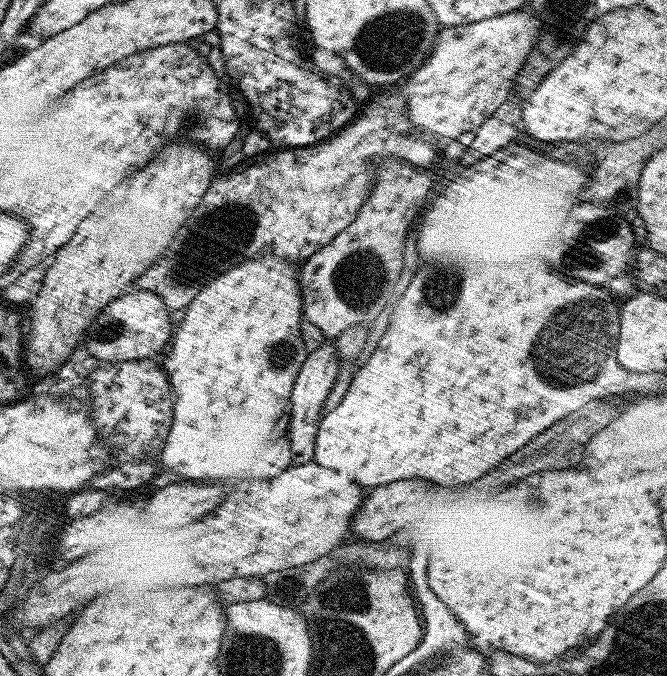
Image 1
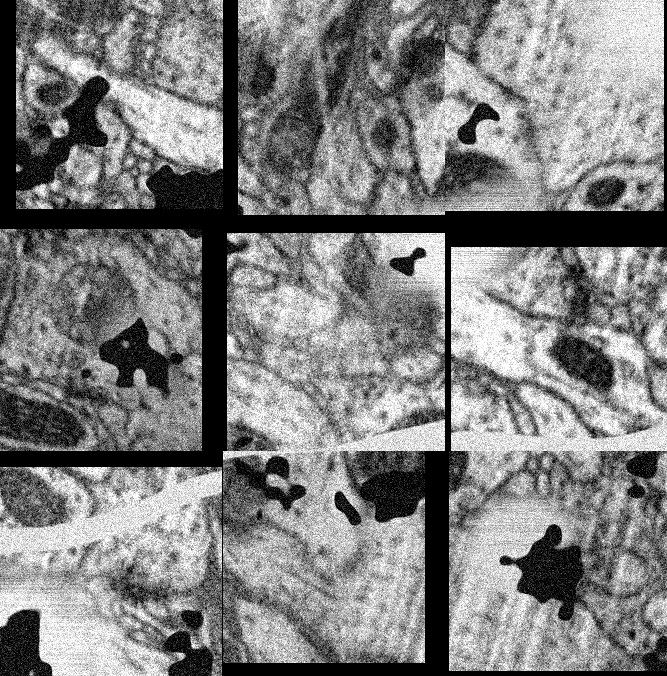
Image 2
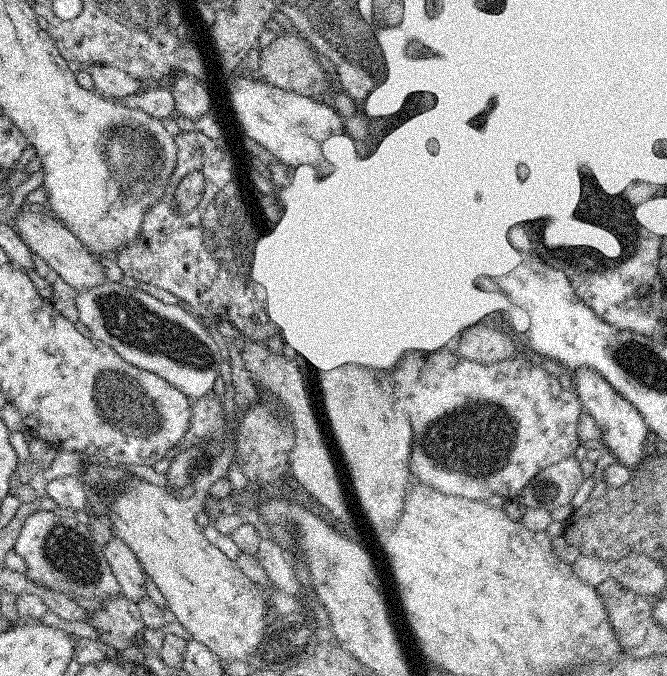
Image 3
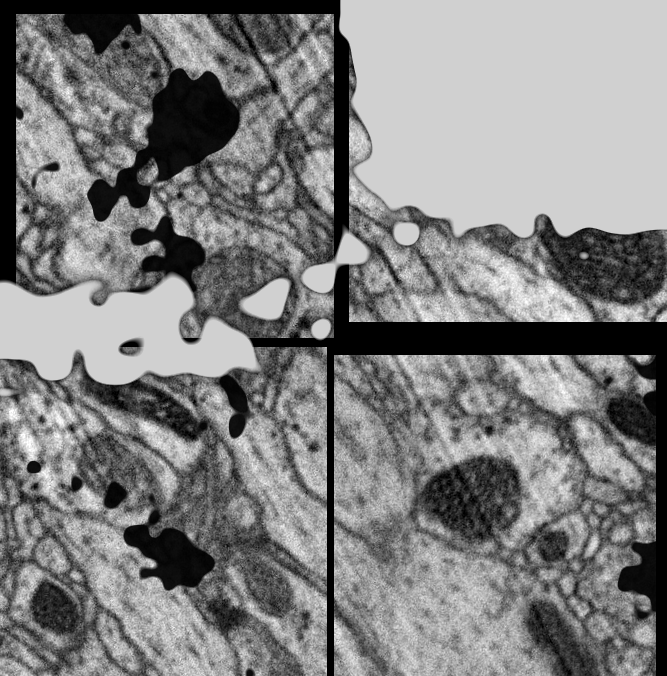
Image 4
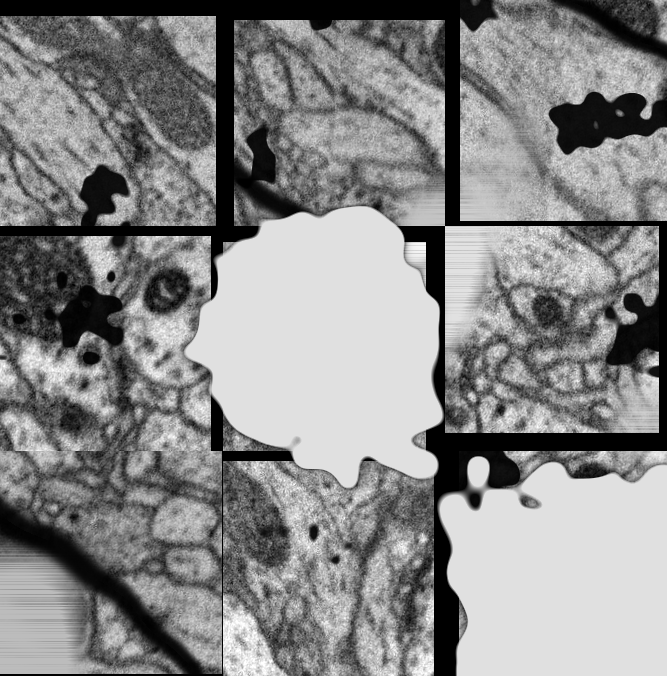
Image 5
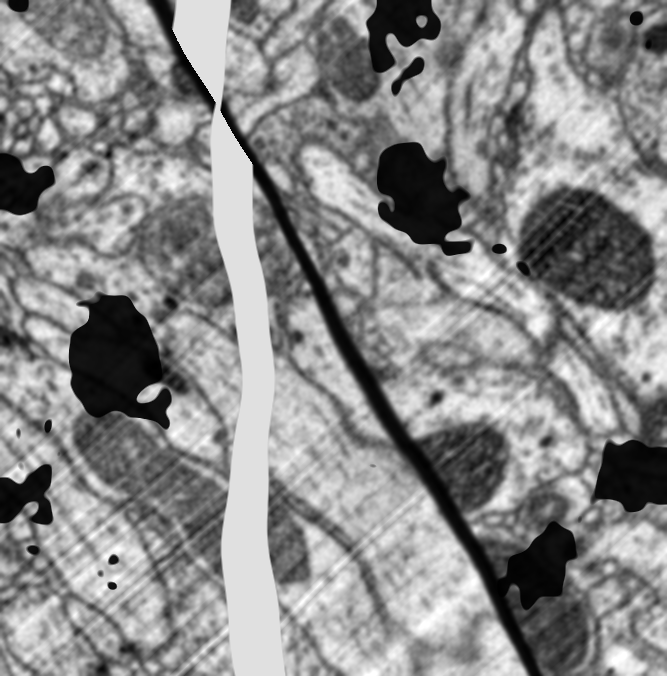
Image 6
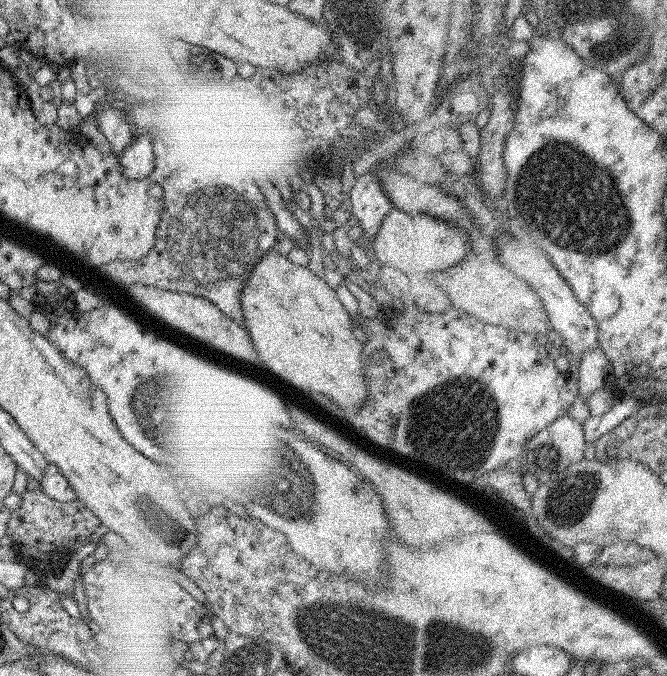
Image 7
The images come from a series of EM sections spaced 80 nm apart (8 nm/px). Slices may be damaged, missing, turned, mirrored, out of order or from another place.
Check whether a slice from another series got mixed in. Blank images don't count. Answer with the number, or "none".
1

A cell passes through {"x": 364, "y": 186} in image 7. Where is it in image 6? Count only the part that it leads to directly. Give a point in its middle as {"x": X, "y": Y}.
{"x": 351, "y": 257}

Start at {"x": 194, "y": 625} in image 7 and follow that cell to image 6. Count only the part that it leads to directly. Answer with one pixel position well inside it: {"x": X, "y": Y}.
{"x": 108, "y": 643}

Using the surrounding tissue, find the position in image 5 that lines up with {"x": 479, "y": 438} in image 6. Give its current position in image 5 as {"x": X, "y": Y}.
{"x": 626, "y": 0}

